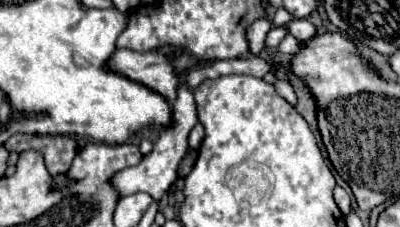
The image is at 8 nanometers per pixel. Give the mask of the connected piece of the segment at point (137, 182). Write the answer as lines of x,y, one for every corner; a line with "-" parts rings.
181,82
177,88
177,100
171,106
171,124
161,128
161,138
155,142
151,154
143,156
143,160
137,166
123,168
121,172
111,176
109,182
117,190
117,194
123,198
123,196
131,196
135,192
147,192
155,200
159,200
169,190
169,186
177,180
177,166
179,166
179,160
189,150
189,132
193,130
195,124
197,124
197,114
195,114
193,90
185,82

